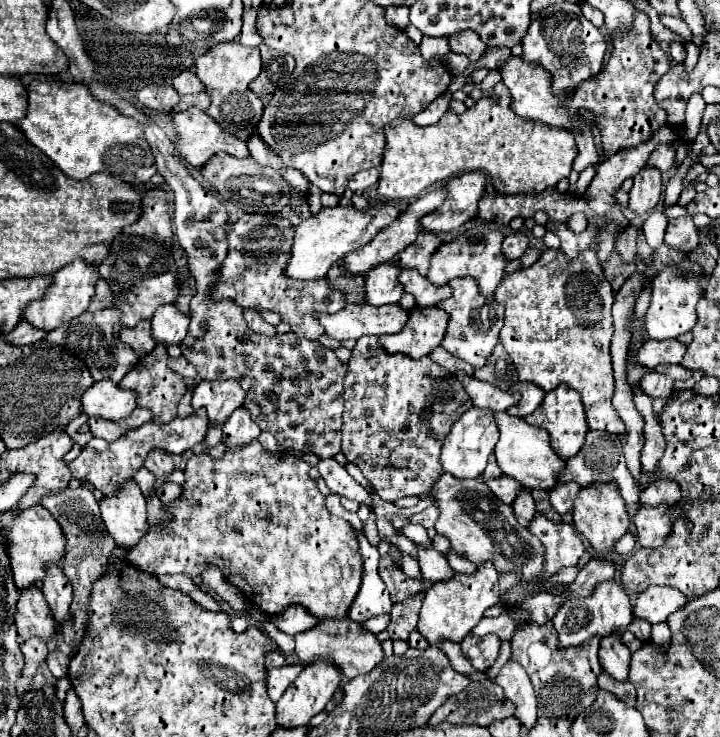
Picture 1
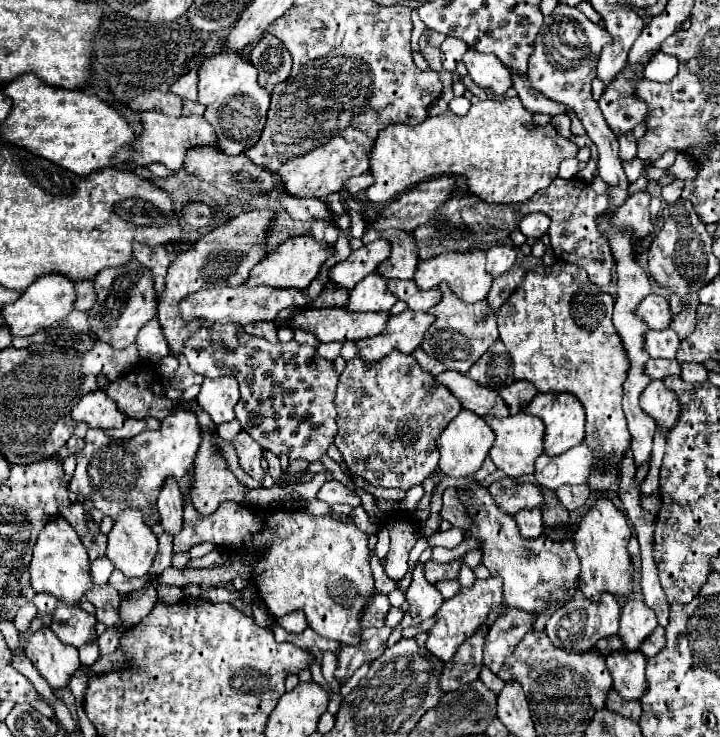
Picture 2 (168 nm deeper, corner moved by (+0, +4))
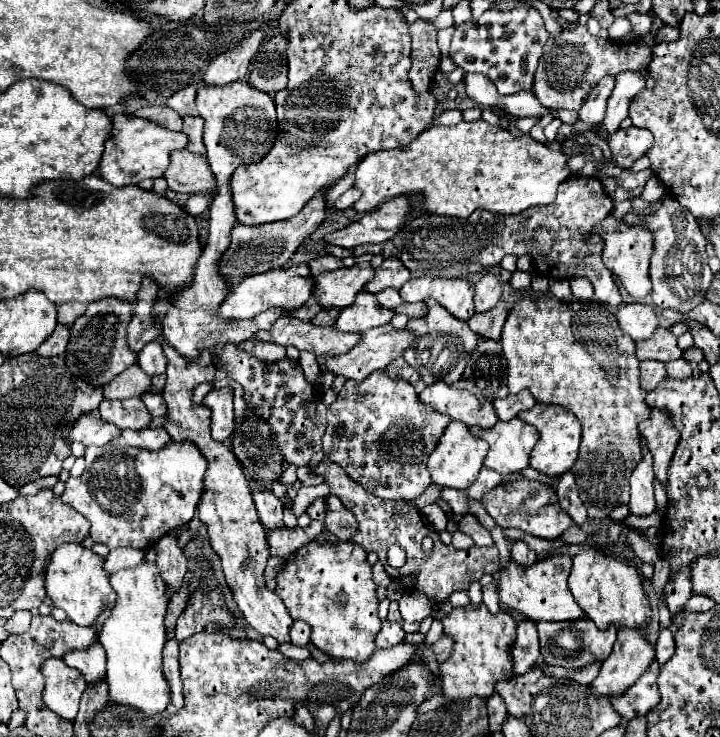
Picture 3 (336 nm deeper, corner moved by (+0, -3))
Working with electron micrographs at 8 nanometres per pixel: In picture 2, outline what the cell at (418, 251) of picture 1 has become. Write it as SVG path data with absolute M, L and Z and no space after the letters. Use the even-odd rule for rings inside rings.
M384 230L378 232L380 238L388 238L392 244L390 258L376 268L376 272L390 280L390 278L400 278L400 280L412 280L418 264L418 248L416 240L410 236L410 232L404 230Z

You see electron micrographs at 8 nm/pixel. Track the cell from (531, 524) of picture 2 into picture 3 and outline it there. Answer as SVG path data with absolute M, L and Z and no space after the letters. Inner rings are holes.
M518 539L518 541L514 541L514 547L512 547L512 557L516 559L516 563L520 563L522 567L528 567L528 565L532 565L534 561L536 561L536 551L534 549L530 549L528 547L528 543L526 541L522 541L522 539Z

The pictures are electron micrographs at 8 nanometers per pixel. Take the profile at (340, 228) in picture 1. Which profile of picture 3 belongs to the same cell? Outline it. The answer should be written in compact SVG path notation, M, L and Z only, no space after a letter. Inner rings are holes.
M298 263L292 267L280 267L280 269L272 269L268 273L246 277L242 283L232 287L228 297L222 301L218 315L222 319L248 319L248 317L256 317L258 313L266 311L268 307L276 307L276 305L280 305L288 311L298 309L300 305L304 305L310 299L310 293L312 293L312 277L310 275L312 275L310 265Z

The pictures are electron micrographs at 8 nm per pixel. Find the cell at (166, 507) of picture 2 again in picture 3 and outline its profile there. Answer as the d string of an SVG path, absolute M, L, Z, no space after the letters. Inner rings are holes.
M168 533L154 547L158 551L156 565L160 567L162 579L170 587L178 589L182 585L184 573L188 571L188 557L186 557L184 549L178 543L178 535L176 533Z

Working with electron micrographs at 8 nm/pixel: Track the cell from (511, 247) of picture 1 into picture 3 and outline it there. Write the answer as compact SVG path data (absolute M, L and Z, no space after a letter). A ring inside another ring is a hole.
M486 271L478 281L476 281L476 295L474 295L474 303L476 303L476 311L488 311L492 309L502 297L502 279L500 275Z

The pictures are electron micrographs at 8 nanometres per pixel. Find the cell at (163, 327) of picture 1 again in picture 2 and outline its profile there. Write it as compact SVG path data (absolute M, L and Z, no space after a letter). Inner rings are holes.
M150 320L138 334L136 338L136 346L138 346L138 352L140 352L140 362L150 362L150 364L156 364L160 358L168 356L170 350L168 350L168 344L164 340L164 334L162 334L162 328L158 324L158 320Z

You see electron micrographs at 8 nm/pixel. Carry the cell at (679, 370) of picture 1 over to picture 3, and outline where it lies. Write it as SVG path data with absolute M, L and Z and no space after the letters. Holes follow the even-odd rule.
M656 361L640 363L640 387L644 391L652 391L664 377L666 377L664 363L656 363Z

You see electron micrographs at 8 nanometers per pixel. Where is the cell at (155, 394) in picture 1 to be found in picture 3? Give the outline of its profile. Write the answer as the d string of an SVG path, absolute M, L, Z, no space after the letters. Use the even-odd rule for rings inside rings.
M140 397L132 399L104 399L98 407L104 421L114 423L118 429L146 429L152 421L150 411Z

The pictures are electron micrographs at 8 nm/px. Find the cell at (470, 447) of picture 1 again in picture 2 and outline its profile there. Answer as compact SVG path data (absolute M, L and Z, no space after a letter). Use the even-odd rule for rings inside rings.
M460 410L460 414L446 426L446 430L438 438L438 450L440 450L440 470L446 476L460 478L460 476L472 476L488 456L490 446L494 444L494 432L488 428L488 424L476 416L470 410Z

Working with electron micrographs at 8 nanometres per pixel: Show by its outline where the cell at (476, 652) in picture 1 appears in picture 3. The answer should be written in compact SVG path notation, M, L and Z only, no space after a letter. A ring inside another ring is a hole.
M530 619L518 621L516 629L516 641L510 647L510 659L512 659L512 677L522 675L528 671L538 661L538 635L536 635L536 625Z

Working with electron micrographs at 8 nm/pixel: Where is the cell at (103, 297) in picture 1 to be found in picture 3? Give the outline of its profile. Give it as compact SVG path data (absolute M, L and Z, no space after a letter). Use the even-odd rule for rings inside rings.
M72 301L72 303L62 303L58 305L58 323L64 323L64 325L72 325L80 315L84 315L86 311L86 303L78 303L78 301Z

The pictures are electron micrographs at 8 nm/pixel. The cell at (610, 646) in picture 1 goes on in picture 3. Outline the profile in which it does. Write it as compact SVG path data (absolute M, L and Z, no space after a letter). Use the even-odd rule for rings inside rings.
M652 661L648 671L644 671L644 675L632 687L628 687L622 695L612 697L612 705L624 719L634 719L634 717L646 715L652 707L656 707L656 703L660 701L660 693L658 693L658 685L656 685L658 669L660 669L660 665L656 661Z

